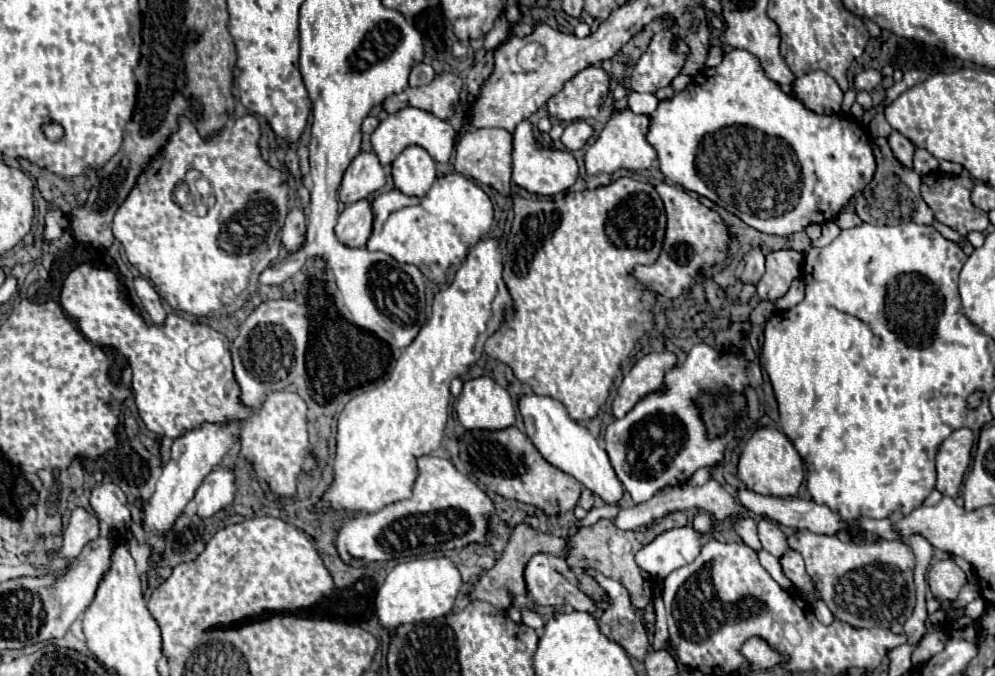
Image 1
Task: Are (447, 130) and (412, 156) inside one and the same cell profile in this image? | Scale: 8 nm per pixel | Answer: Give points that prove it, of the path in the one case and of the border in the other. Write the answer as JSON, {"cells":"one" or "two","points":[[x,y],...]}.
{"cells":"two","points":[[390,168],[393,161],[411,145],[418,145],[425,149],[438,165]]}

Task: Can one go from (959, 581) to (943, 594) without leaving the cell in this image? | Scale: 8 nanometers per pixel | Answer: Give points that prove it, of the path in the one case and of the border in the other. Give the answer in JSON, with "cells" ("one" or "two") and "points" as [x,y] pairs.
{"cells":"one","points":[[945,593]]}

